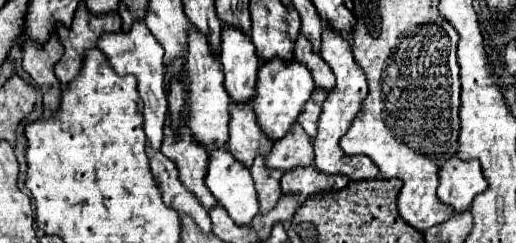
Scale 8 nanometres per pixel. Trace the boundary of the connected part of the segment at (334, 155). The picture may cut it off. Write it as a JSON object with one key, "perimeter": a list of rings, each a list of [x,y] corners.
{"perimeter":[[[324,29],[324,37],[322,37],[322,51],[320,57],[330,65],[330,69],[336,75],[336,87],[332,89],[332,93],[328,93],[328,99],[324,103],[324,111],[320,115],[318,121],[318,135],[314,139],[314,167],[324,173],[324,175],[344,175],[350,181],[366,181],[366,179],[376,179],[378,177],[378,169],[376,165],[364,157],[364,155],[356,155],[356,157],[348,157],[346,153],[342,153],[338,141],[340,137],[350,129],[354,117],[360,113],[362,103],[368,95],[368,83],[366,77],[362,73],[362,69],[356,65],[354,57],[352,57],[352,49],[350,49],[350,41],[346,37],[342,37],[340,33],[334,33],[332,29]]]}

